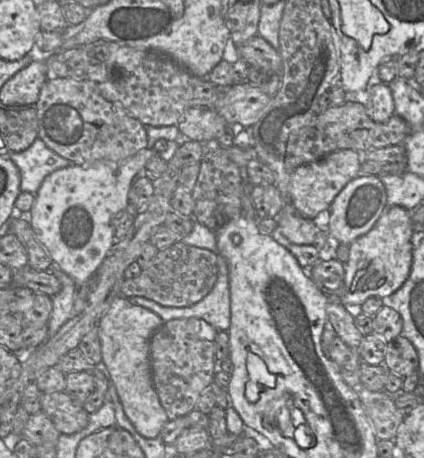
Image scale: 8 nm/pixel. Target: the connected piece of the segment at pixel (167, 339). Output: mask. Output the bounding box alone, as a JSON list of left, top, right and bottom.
[150,318,215,420]

